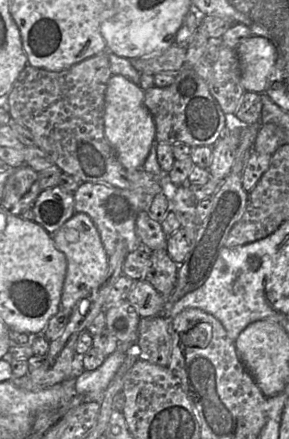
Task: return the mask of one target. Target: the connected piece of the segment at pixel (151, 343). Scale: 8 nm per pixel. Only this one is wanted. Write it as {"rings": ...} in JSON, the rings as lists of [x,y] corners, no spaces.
{"rings":[[[161,314],[141,318],[135,344],[140,359],[167,367],[171,352],[168,318]]]}

